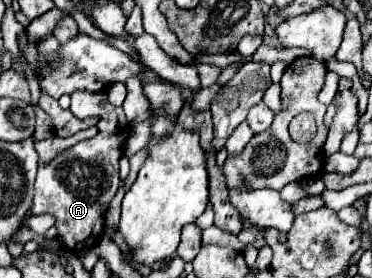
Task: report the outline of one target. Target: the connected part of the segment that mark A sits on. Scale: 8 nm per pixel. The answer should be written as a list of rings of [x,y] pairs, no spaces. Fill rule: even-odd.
[[[40,92],[40,108],[51,116],[54,132],[60,137],[70,137],[78,132],[78,118],[86,118],[79,120],[80,130],[96,125],[98,128],[98,134],[92,140],[78,142],[76,146],[64,150],[50,164],[40,164],[38,178],[34,184],[36,194],[34,194],[32,214],[34,216],[46,214],[46,212],[52,214],[56,218],[58,240],[70,252],[82,252],[90,238],[96,240],[102,236],[104,212],[120,186],[118,160],[122,156],[124,142],[128,140],[130,126],[128,126],[128,120],[122,108],[112,106],[106,100],[106,92],[96,92],[96,94],[94,92],[74,92],[72,106],[70,106],[72,113],[69,109],[60,108],[58,100],[50,98],[46,92]],[[73,114],[76,114],[78,118]],[[112,114],[114,114],[114,124],[112,124]],[[90,118],[98,118],[98,120],[92,124]]]

